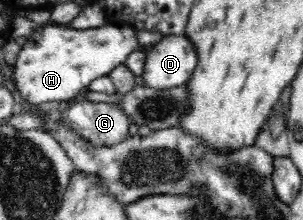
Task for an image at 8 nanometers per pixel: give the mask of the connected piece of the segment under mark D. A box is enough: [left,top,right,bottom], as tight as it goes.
[139,34,199,89]

